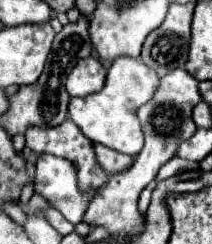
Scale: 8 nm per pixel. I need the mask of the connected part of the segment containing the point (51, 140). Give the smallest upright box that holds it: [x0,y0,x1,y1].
[25,119,109,193]

